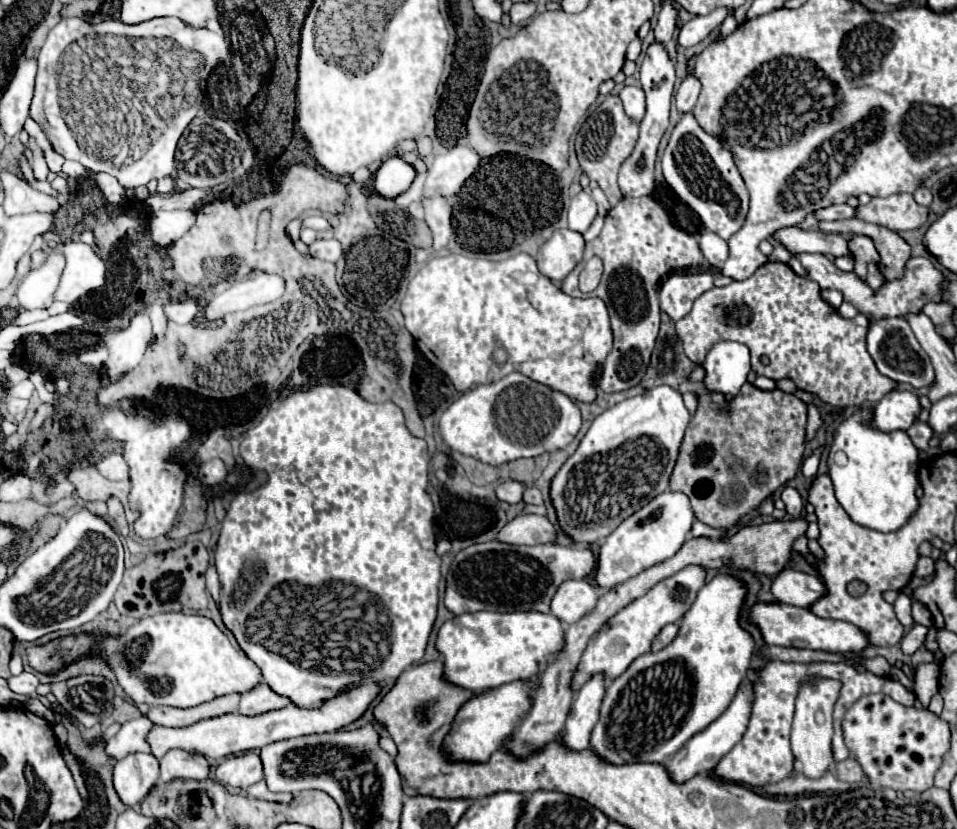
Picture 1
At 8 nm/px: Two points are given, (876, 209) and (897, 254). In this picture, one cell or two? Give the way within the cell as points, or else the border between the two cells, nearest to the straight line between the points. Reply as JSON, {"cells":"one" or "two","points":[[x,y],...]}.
{"cells":"two","points":[[856,217],[865,222],[885,226],[885,228],[890,228],[895,232],[903,234]]}

